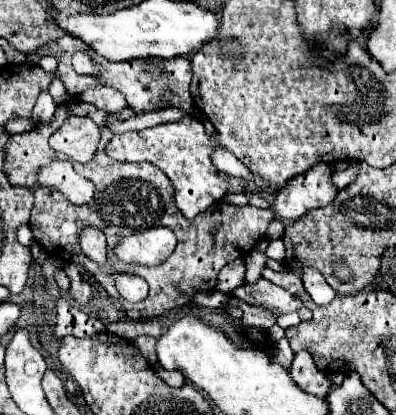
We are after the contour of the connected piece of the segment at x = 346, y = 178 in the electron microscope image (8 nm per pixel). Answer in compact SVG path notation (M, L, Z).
M350 163L343 171L332 170L332 181L334 186L341 190L354 181L358 175L359 167L357 163Z

